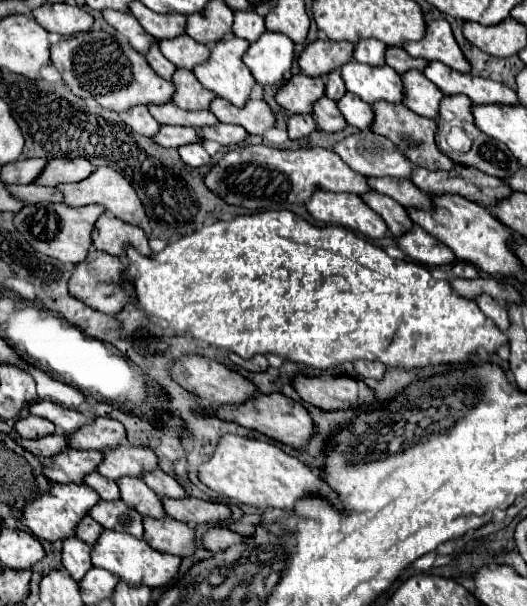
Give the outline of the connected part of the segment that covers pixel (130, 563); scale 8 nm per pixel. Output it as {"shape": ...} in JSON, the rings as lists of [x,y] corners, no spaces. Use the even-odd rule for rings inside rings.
{"shape":[[[104,531],[102,537],[98,539],[98,543],[92,549],[92,563],[94,567],[102,567],[106,571],[110,571],[112,575],[120,577],[122,581],[138,587],[138,585],[146,585],[150,589],[156,587],[166,587],[172,583],[172,579],[178,575],[180,569],[180,557],[168,555],[168,553],[160,553],[156,549],[152,549],[144,539],[136,539],[128,533],[120,533],[120,531]]]}

